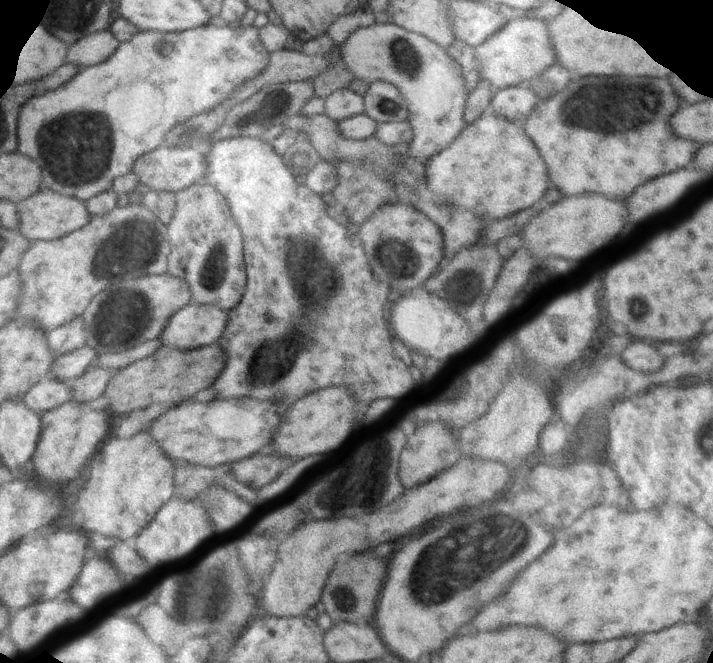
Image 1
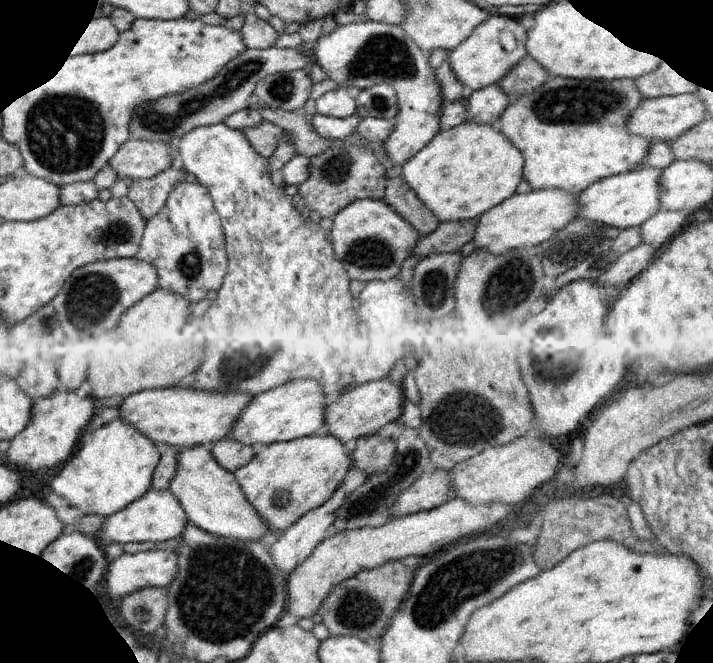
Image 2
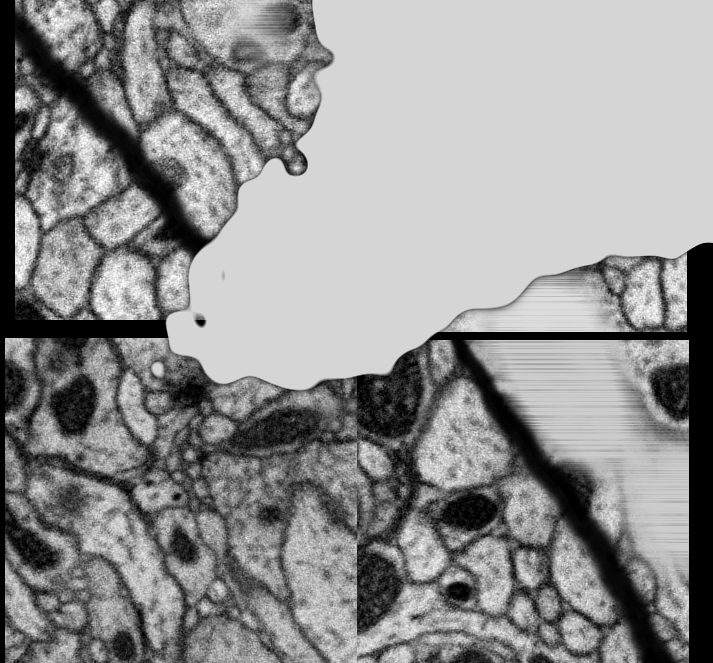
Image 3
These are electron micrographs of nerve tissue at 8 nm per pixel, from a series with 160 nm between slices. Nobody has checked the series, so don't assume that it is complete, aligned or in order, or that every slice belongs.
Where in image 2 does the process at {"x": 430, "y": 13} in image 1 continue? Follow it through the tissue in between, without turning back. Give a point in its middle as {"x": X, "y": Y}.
{"x": 385, "y": 8}

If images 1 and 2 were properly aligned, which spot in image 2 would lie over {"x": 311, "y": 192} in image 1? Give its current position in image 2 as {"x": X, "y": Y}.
{"x": 299, "y": 181}

